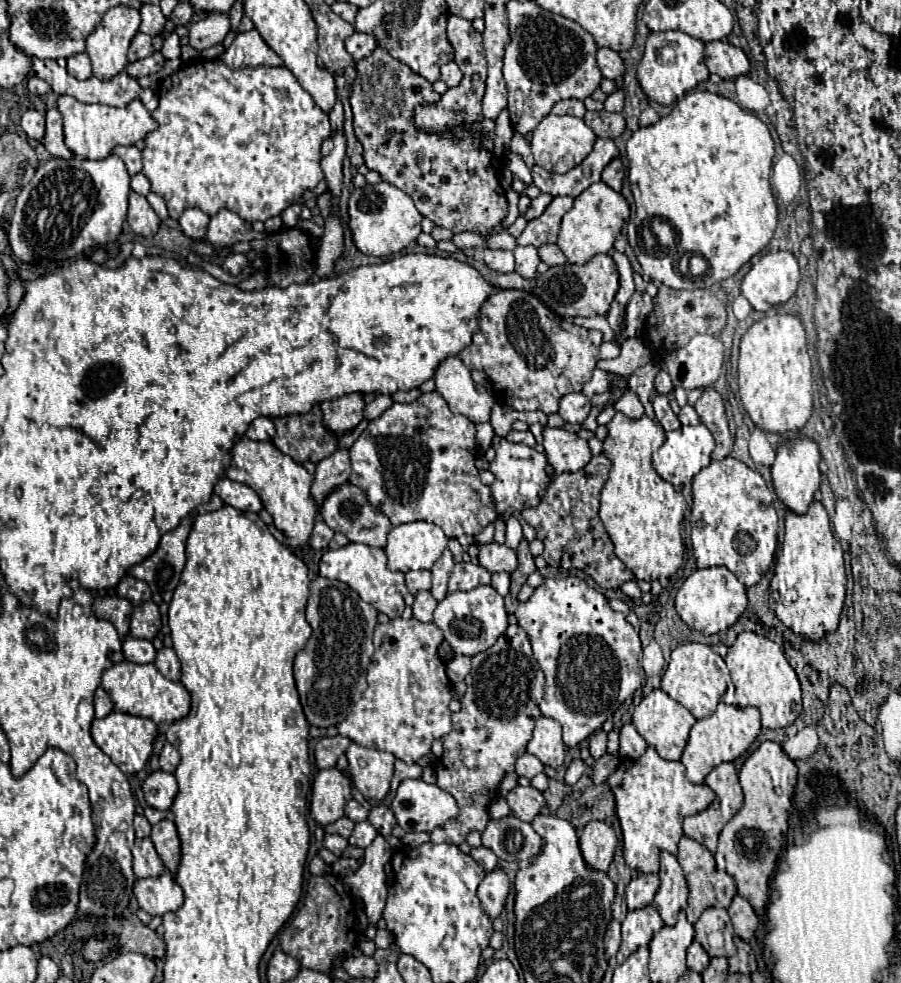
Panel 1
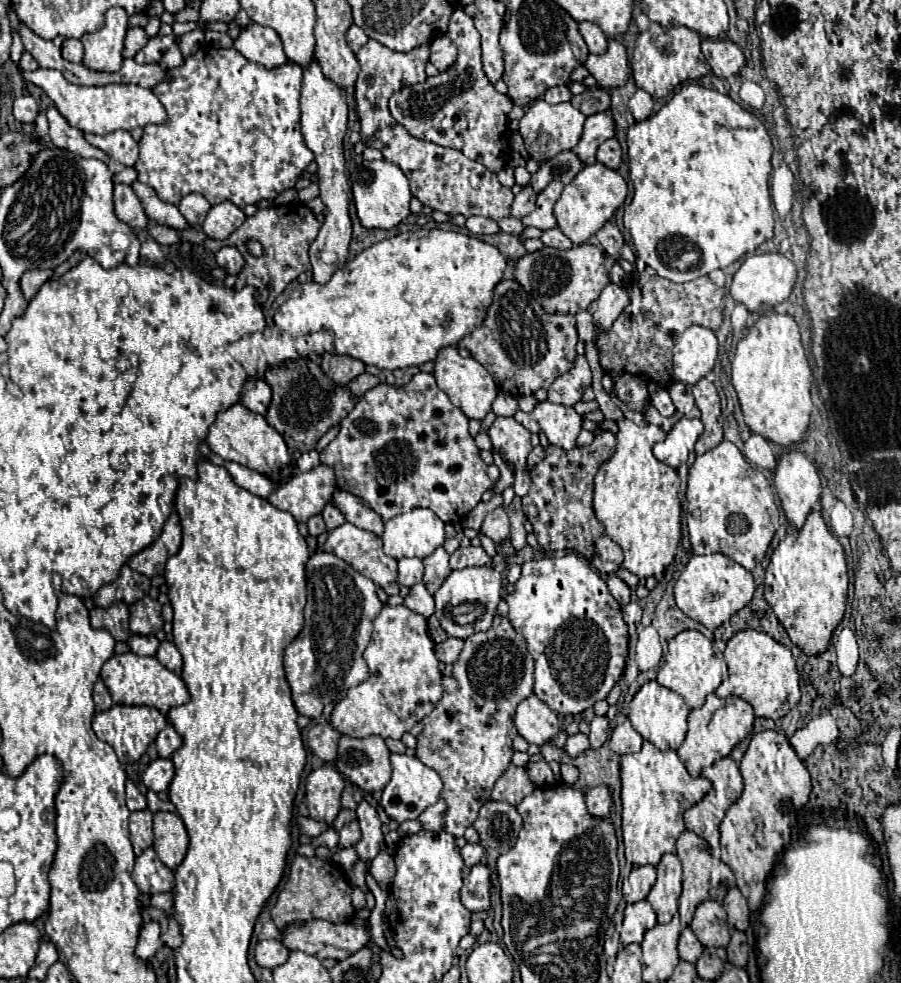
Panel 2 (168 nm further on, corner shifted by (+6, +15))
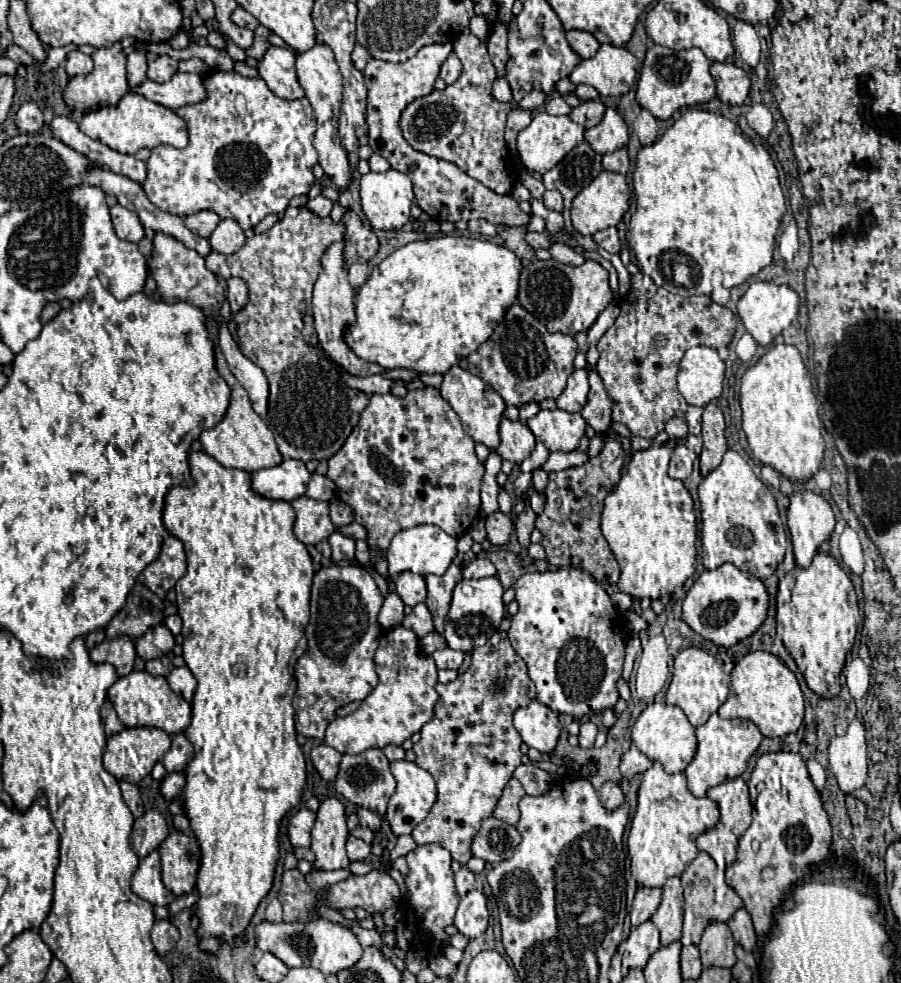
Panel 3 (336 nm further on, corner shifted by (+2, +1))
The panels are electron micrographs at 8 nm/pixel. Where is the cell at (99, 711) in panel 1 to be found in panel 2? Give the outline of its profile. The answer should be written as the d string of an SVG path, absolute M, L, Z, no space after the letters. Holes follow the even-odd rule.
M101 678L95 682L95 688L93 688L93 700L95 700L99 712L113 706L113 700L111 700L111 696L109 696L109 690L107 690L107 686L103 684Z

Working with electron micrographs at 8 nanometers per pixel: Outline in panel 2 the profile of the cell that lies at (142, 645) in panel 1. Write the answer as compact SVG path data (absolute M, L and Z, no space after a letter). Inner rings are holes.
M131 634L129 640L127 640L131 652L139 654L139 656L155 656L157 652L157 646L159 646L159 640L149 634L149 636L141 636L141 634Z

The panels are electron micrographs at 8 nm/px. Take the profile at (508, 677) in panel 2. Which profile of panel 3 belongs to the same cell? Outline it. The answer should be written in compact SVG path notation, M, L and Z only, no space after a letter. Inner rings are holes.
M499 630L489 638L489 642L485 642L485 646L473 650L473 662L467 672L459 674L455 682L437 684L435 690L439 694L435 714L421 728L421 740L413 744L413 752L417 756L415 764L425 768L437 782L437 802L429 810L427 818L415 826L411 836L417 844L439 844L447 848L451 858L465 866L471 858L471 842L481 820L493 814L505 784L511 780L513 770L521 764L521 736L513 726L513 712L527 706L535 698L535 686L527 674L525 662L513 650L507 632Z

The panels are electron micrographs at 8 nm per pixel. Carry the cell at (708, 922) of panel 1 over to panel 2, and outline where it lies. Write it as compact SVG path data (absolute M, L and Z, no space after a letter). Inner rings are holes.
M705 900L697 906L693 922L689 928L695 932L703 946L727 946L729 944L729 928L727 914L717 900Z

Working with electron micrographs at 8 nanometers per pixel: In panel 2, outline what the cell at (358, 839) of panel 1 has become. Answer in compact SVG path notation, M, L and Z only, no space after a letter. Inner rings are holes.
M353 820L353 822L345 824L345 826L341 828L339 836L341 836L341 840L339 840L339 846L341 846L341 848L347 848L347 846L353 846L353 844L357 844L357 842L359 842L359 838L361 838L359 822L357 822L357 820Z

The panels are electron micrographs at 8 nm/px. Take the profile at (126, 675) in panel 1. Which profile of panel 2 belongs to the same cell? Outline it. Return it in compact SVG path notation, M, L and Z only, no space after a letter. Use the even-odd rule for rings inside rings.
M133 652L115 654L103 664L101 680L109 688L115 704L139 704L139 706L143 704L157 708L161 714L167 714L169 708L189 702L189 692L185 682L177 674L167 670L163 664L159 664L155 656L137 656Z

